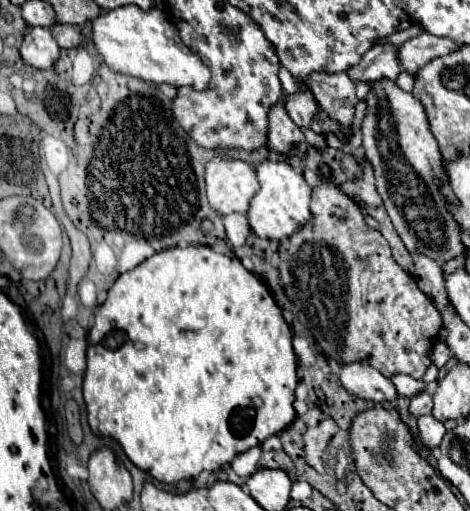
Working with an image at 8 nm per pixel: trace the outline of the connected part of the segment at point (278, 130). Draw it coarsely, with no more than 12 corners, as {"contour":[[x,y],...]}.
{"contour":[[283,103],[269,111],[269,147],[305,157],[309,143]]}

